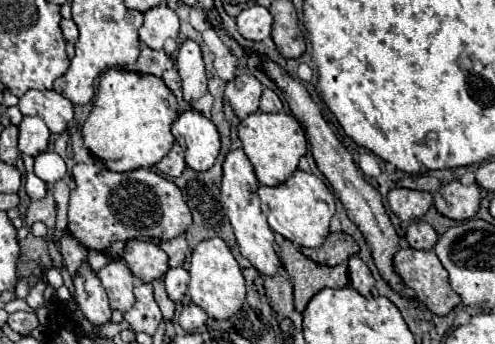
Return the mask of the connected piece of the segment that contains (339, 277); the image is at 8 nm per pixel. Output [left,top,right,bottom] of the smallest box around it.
[280,241,350,313]

